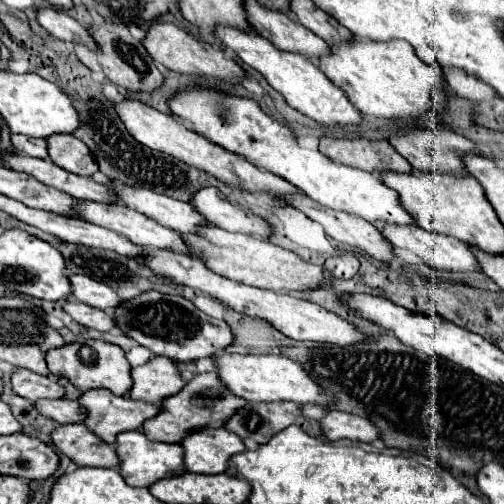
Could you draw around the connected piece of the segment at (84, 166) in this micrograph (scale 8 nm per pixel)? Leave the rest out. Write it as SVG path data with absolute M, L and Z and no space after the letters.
M56 133L50 135L46 143L48 143L48 155L58 167L66 171L74 171L76 175L94 175L98 171L92 153L74 135Z

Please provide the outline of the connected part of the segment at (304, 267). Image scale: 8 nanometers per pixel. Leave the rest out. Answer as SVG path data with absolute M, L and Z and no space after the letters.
M202 225L198 233L180 233L184 243L188 243L188 255L200 259L210 271L228 277L232 281L240 281L246 285L262 287L262 289L284 289L284 291L298 291L298 289L314 289L326 283L324 271L320 265L310 265L302 261L296 253L286 251L270 241L256 239L244 233L230 233L216 225Z

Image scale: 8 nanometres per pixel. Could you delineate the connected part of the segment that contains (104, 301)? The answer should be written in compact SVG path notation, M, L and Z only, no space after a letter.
M70 275L68 279L72 285L72 297L90 307L112 309L112 307L116 307L116 303L122 301L110 287L90 279L88 275Z

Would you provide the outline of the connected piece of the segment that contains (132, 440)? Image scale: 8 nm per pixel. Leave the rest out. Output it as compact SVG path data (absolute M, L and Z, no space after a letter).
M124 431L116 435L116 455L118 455L118 473L132 487L148 487L150 483L184 473L182 451L178 443L160 443L150 441L142 431Z

